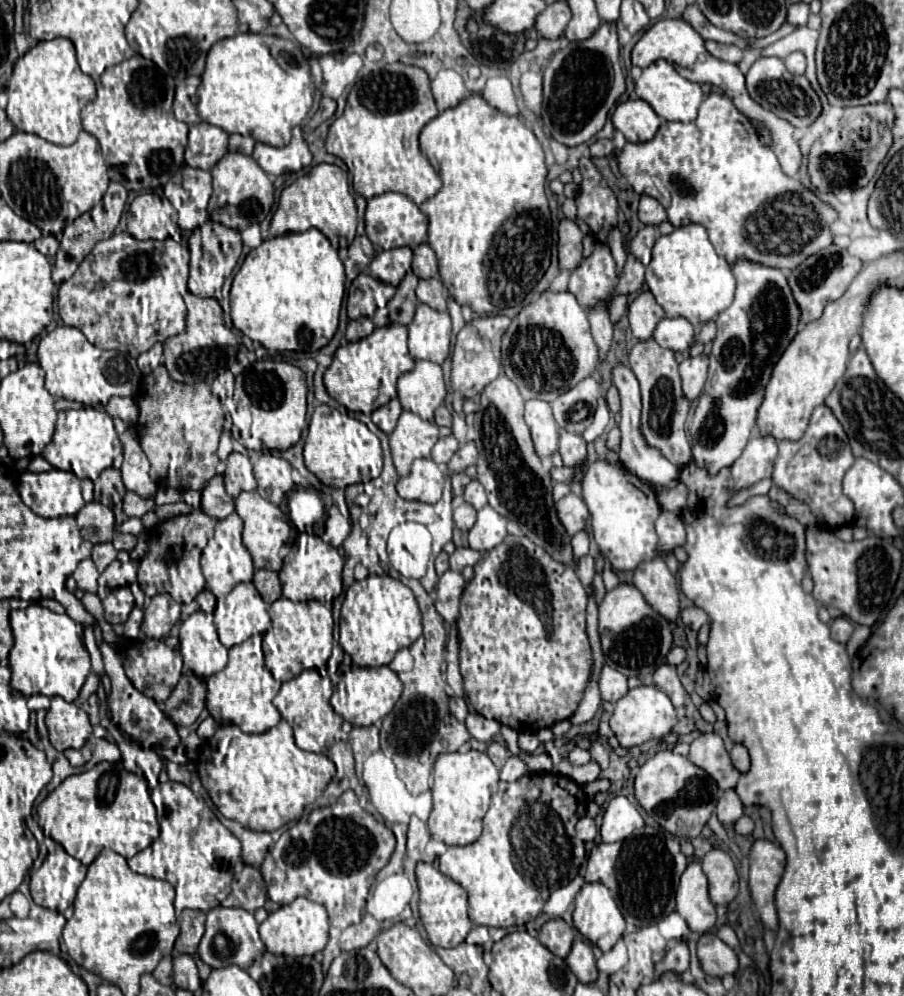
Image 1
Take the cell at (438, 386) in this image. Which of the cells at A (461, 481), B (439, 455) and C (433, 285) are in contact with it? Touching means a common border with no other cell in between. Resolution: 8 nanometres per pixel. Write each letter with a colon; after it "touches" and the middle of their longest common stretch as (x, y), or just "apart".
A: apart
B: apart
C: apart

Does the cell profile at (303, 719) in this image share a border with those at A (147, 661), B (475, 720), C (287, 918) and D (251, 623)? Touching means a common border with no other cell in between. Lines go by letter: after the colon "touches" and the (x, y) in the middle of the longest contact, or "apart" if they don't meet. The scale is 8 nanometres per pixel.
A: apart
B: apart
C: apart
D: apart

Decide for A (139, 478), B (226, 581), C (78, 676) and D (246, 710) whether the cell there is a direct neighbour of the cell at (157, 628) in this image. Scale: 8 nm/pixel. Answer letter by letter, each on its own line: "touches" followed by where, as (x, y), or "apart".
A: apart
B: apart
C: apart
D: apart

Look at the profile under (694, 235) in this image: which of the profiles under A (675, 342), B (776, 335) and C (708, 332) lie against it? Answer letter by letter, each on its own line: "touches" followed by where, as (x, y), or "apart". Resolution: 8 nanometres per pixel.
A: touches (684, 319)
B: touches (733, 293)
C: touches (706, 322)

